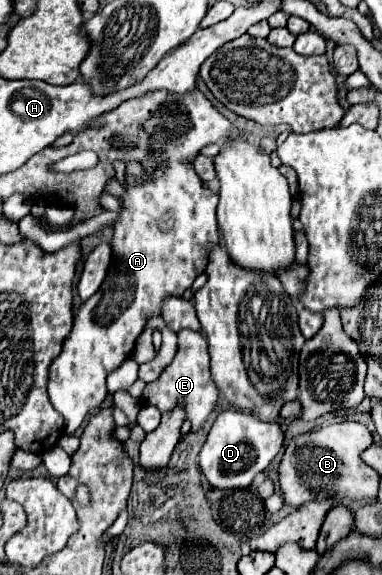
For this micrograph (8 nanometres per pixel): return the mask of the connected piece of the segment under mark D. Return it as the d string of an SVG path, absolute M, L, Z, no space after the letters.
M225 410L217 416L207 442L199 452L199 466L211 486L229 490L229 488L247 488L253 478L263 472L277 452L285 444L285 432L277 422L261 422L249 412Z

